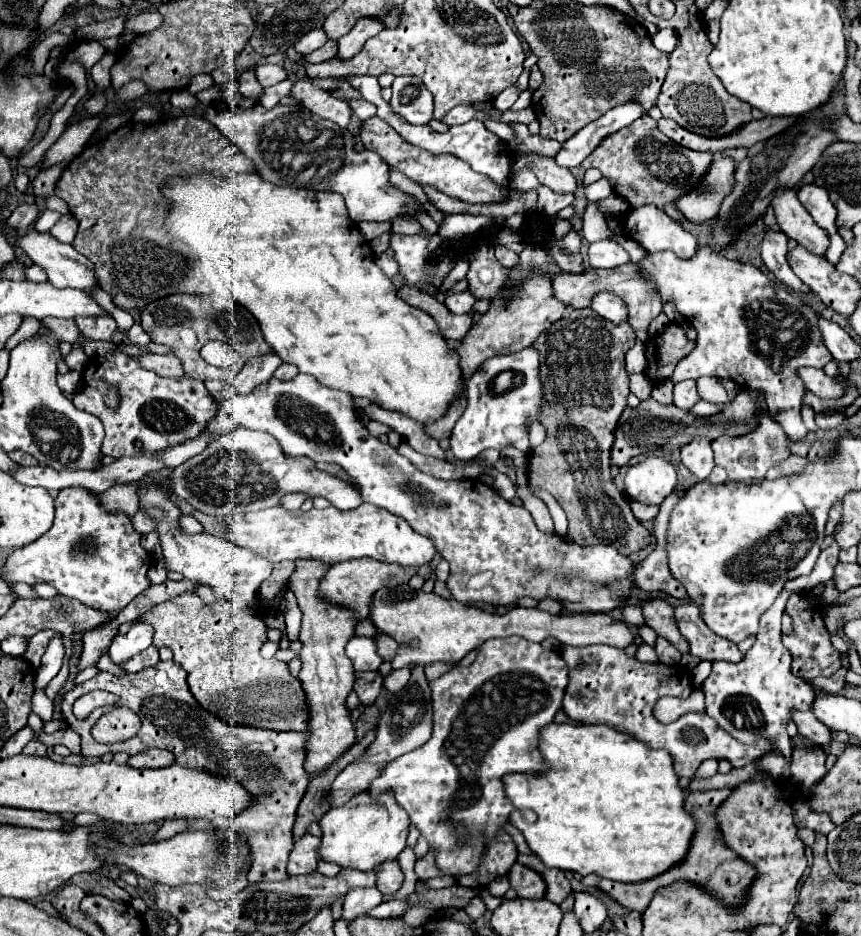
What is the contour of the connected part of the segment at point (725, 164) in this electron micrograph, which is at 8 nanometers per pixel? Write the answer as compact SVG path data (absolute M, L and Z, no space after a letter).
M715 157L709 175L705 175L703 179L703 185L677 201L677 209L683 213L683 217L693 223L705 223L713 219L713 215L717 215L719 211L721 199L725 199L725 195L733 187L733 171L733 159Z

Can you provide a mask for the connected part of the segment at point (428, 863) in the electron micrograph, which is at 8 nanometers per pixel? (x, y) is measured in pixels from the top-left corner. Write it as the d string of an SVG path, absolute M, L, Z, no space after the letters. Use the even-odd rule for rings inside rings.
M429 851L423 859L417 859L417 863L415 863L415 873L417 873L417 877L423 877L423 879L441 875L441 873L437 871L437 867L433 867L433 851Z

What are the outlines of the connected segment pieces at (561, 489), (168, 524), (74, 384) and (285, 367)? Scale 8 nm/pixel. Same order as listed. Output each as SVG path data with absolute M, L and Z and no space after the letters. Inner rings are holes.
M571 309L561 323L553 323L553 327L549 327L545 335L539 335L533 345L541 355L541 381L545 383L545 415L541 415L541 425L547 429L547 439L543 445L529 451L527 479L533 487L549 491L563 507L569 521L567 537L571 541L579 545L607 543L623 555L631 555L649 547L651 535L633 517L629 499L613 483L611 447L617 421L627 405L629 375L625 373L625 353L635 345L635 331L629 323L615 325L599 317L595 319L589 313L591 309Z
M139 483L139 509L145 511L147 517L155 521L155 531L159 533L159 541L163 547L163 555L167 559L167 571L179 571L191 581L201 581L215 589L217 597L233 601L241 611L251 617L259 617L259 601L257 589L271 575L273 565L267 559L253 555L253 551L245 551L241 547L231 545L223 537L213 537L209 533L183 533L179 527L181 509L169 499L169 491L155 483Z
M67 371L67 373L57 373L57 385L63 393L73 393L79 387L81 375L77 371Z
M283 362L280 367L275 371L274 377L279 380L288 381L297 376L299 370L293 364Z

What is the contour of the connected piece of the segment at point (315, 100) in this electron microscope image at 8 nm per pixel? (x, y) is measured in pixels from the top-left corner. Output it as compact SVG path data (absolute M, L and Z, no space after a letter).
M299 79L293 83L289 97L301 103L305 109L309 109L315 115L321 115L323 119L329 119L337 123L339 127L347 127L351 119L351 107L345 99L337 99L329 95L329 91L321 89L311 79Z

